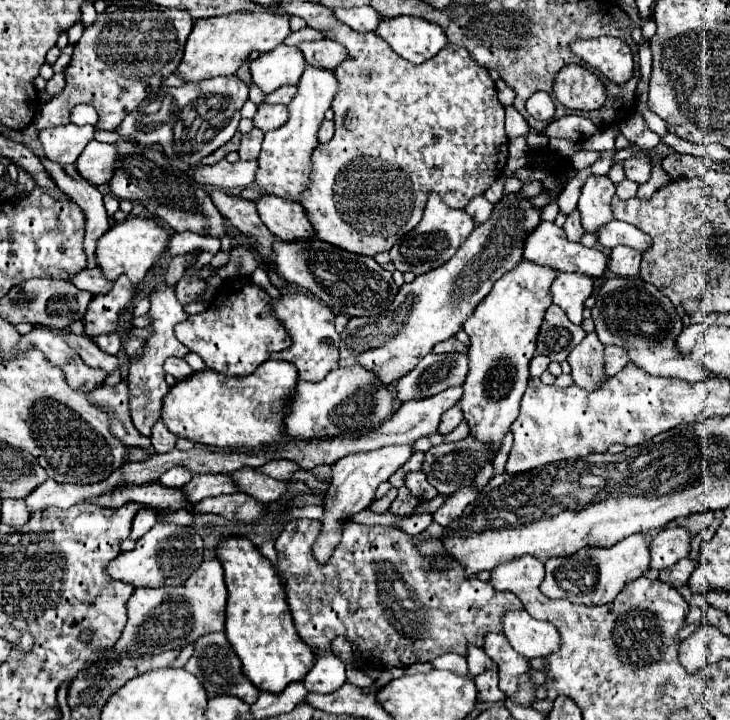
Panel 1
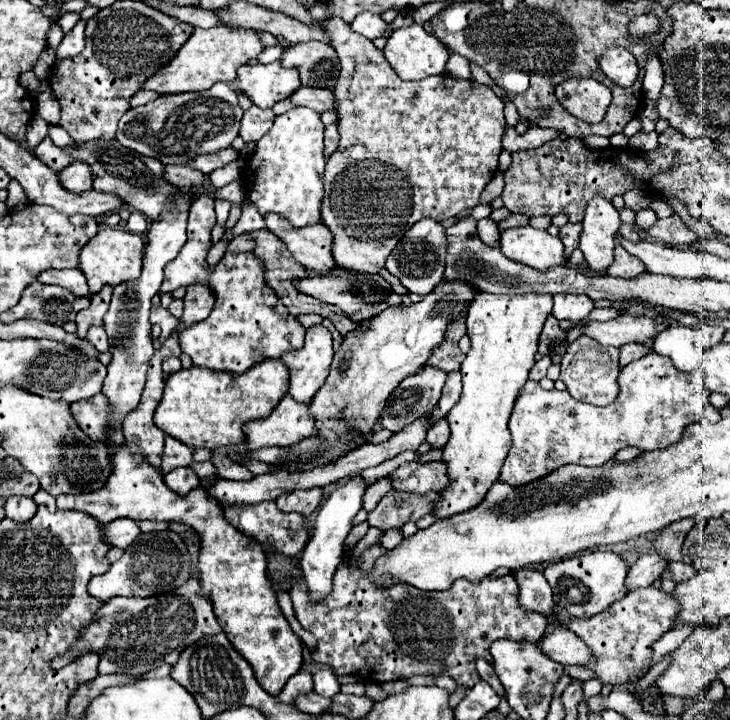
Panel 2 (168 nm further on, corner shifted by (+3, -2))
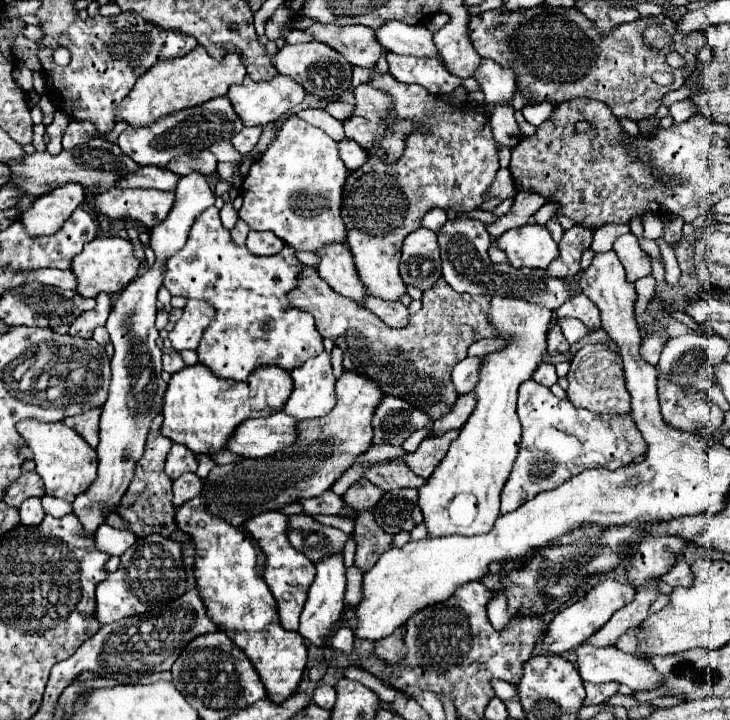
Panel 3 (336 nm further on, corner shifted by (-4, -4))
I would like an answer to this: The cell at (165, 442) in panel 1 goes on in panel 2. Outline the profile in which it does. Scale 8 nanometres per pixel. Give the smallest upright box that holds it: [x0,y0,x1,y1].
[161,436,195,474]

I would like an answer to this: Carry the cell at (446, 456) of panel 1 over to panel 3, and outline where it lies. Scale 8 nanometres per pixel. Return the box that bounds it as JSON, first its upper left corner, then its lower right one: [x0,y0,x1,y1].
[364,464,426,492]

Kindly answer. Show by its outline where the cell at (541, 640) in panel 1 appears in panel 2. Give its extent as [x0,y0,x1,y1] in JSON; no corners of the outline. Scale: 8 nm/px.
[537,626,591,666]

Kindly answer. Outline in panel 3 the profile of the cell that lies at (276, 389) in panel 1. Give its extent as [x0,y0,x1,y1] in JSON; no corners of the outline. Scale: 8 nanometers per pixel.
[162,364,292,454]

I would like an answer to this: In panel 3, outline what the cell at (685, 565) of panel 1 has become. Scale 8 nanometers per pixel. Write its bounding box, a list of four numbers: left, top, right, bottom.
[660,560,694,586]

